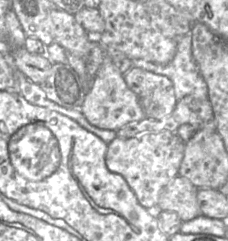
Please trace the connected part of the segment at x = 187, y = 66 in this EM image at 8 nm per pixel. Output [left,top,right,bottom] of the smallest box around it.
[132,34,208,101]

